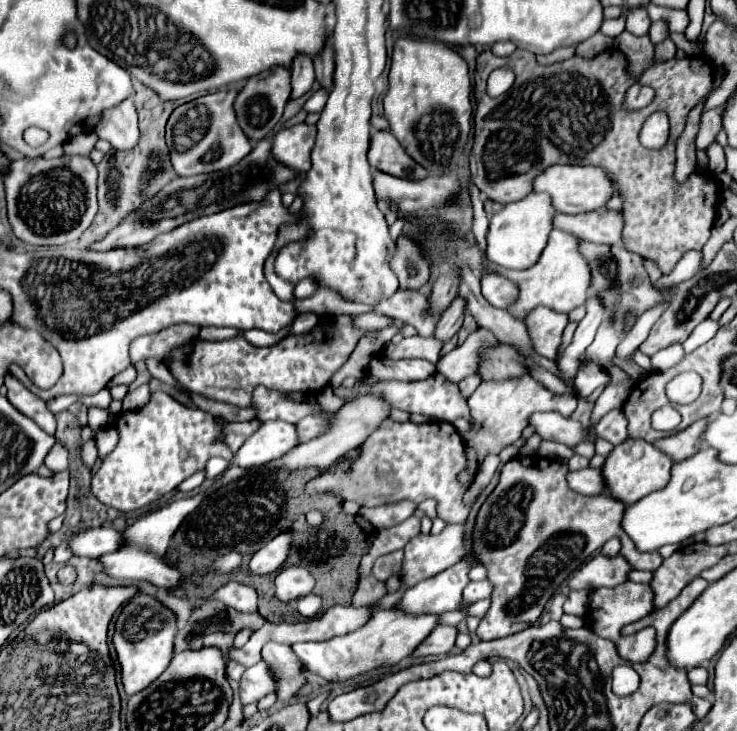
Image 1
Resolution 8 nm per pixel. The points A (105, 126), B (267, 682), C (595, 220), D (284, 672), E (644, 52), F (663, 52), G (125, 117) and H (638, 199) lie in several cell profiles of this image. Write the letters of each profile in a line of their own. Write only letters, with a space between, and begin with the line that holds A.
A G
B
C
D
E
F
H

